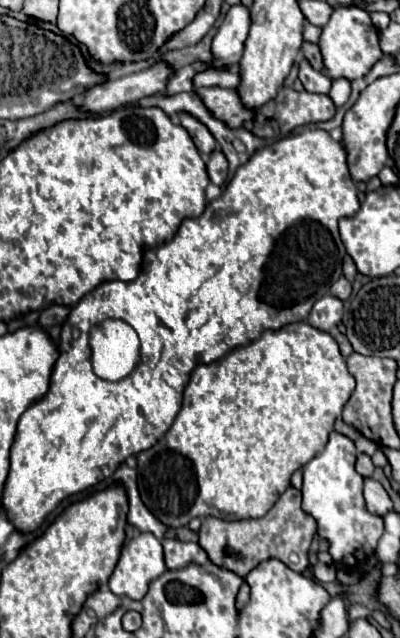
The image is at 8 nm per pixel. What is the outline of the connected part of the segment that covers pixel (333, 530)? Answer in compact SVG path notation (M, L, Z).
M337 432L329 434L323 452L303 466L303 510L317 520L319 536L329 540L335 564L359 570L373 556L383 534L383 518L367 510L363 498L363 476L355 472L355 444Z

